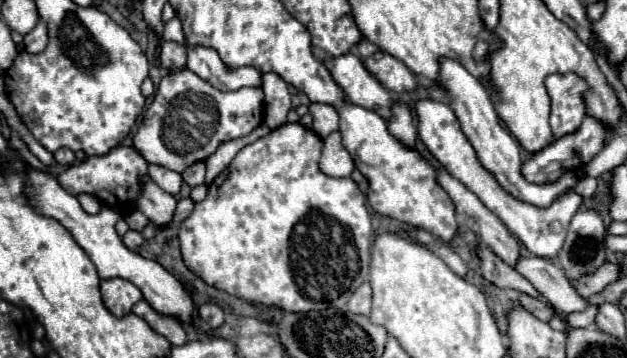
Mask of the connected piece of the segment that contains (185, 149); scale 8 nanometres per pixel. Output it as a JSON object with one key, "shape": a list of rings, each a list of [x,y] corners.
{"shape":[[[181,70],[177,74],[169,74],[161,80],[159,90],[155,94],[153,104],[145,112],[145,120],[139,126],[137,134],[133,136],[133,148],[149,162],[159,164],[175,172],[183,172],[193,162],[205,160],[211,156],[221,142],[235,140],[239,136],[249,134],[263,122],[263,90],[261,88],[241,88],[235,92],[221,92],[213,88],[207,80],[201,80],[191,70]]]}

